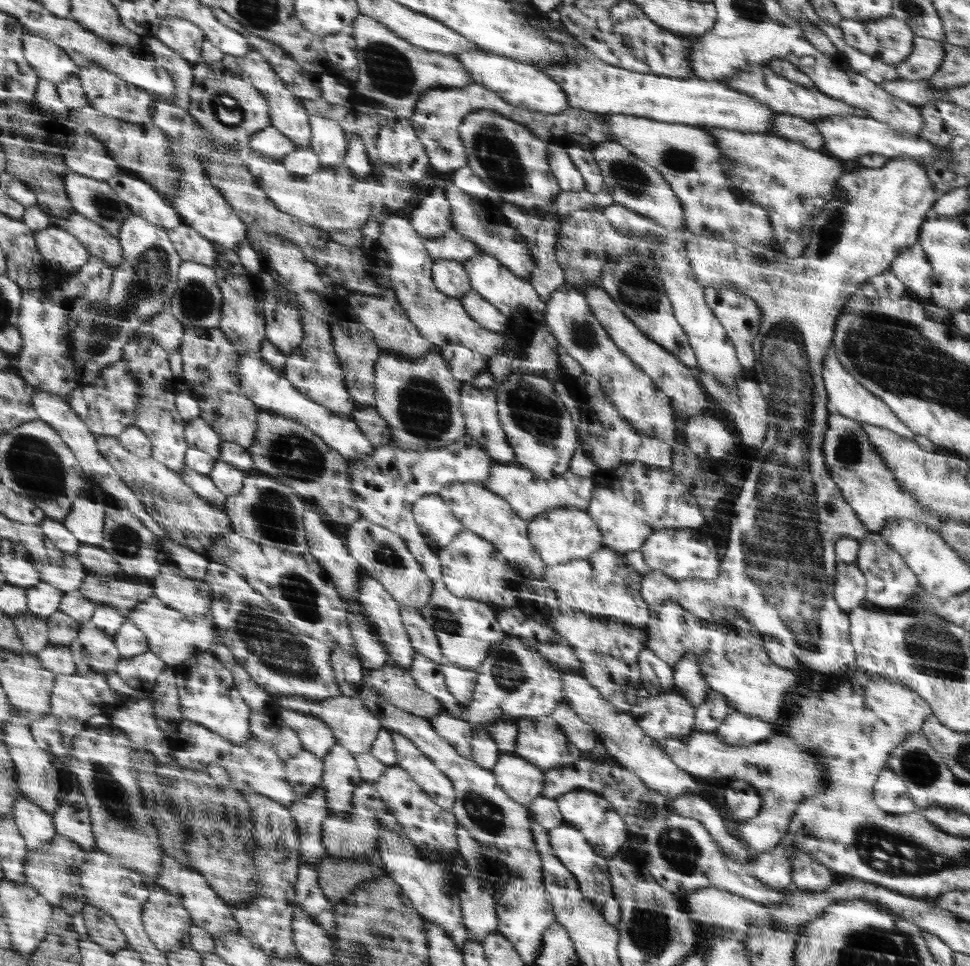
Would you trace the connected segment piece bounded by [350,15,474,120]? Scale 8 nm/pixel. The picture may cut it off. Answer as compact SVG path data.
M359 15L351 24L355 42L357 68L359 69L356 92L359 98L372 98L399 117L410 120L414 116L419 97L434 87L462 88L471 85L471 74L459 59L438 51L424 50L407 42L390 27L368 15Z

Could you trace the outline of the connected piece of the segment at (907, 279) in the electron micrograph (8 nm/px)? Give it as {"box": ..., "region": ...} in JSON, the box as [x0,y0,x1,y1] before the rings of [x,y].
{"box":[891,242,935,300],"region":[[[918,242],[909,249],[900,250],[891,272],[906,285],[908,291],[916,294],[918,300],[932,298],[935,272],[927,252]]]}

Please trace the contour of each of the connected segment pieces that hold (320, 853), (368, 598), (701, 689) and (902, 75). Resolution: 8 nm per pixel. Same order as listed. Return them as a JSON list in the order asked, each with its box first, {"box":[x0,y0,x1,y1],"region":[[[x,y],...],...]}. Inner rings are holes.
[{"box":[289,784,330,866],"region":[[[318,784],[316,790],[310,792],[310,796],[301,798],[296,804],[300,808],[296,808],[294,803],[289,808],[292,808],[291,814],[297,824],[297,835],[301,842],[299,866],[317,865],[326,857],[325,846],[322,842],[322,823],[330,814],[322,784]],[[294,814],[296,814],[296,818],[294,818]]]},{"box":[359,568,416,671],"region":[[[364,568],[359,574],[359,604],[363,606],[365,616],[378,627],[379,638],[382,639],[386,646],[386,652],[390,658],[395,660],[396,666],[408,671],[416,654],[415,647],[411,645],[410,636],[403,625],[402,610],[399,602],[392,598],[386,587],[378,579],[372,578]]]},{"box":[673,654,710,707],"region":[[[685,654],[673,666],[673,679],[674,690],[688,698],[694,706],[699,707],[707,700],[710,688],[695,654]]]},{"box":[893,37,944,80],"region":[[[916,37],[911,55],[893,66],[900,79],[929,80],[938,72],[944,58],[944,43],[930,38]]]}]

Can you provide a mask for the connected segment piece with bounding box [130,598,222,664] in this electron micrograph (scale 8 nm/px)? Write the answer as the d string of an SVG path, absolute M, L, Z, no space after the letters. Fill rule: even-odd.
M150 598L148 602L140 604L132 616L130 616L136 624L140 624L140 628L150 638L152 650L162 656L168 664L182 664L186 660L190 660L196 650L206 652L214 648L214 638L216 642L222 640L222 636L216 632L214 634L214 622L208 618L196 618L196 616L188 616L184 618L184 612L170 608L168 604L164 604L160 598Z

